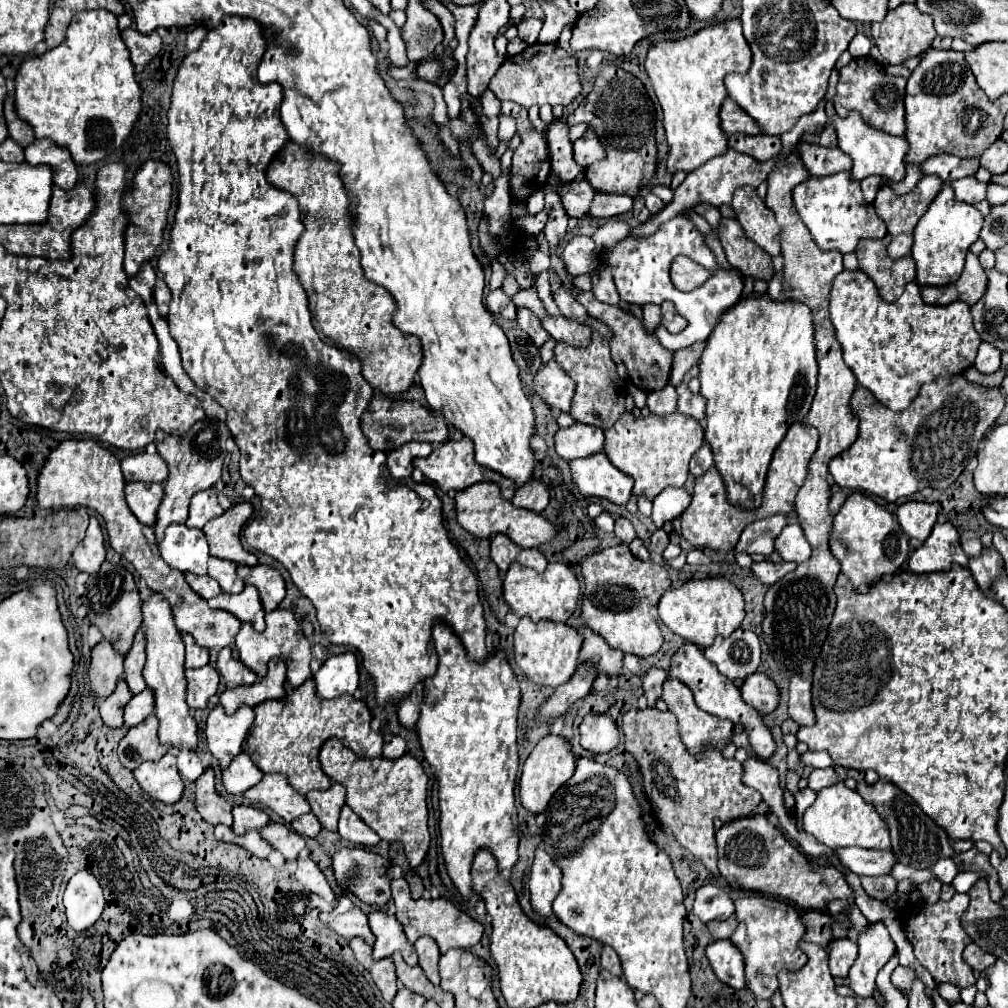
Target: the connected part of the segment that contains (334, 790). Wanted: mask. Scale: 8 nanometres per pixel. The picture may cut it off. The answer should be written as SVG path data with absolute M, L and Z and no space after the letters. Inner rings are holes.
M332 784L328 790L324 792L308 792L306 794L312 812L316 814L316 818L320 820L320 824L326 830L336 830L338 826L338 818L340 818L340 810L344 806L344 798L346 798L346 788L342 784Z

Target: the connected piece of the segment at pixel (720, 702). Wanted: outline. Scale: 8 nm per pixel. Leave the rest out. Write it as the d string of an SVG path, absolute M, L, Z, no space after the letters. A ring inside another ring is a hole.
M694 644L682 646L682 648L674 654L674 658L672 658L672 668L670 668L668 676L682 680L682 682L694 692L696 704L698 704L704 712L710 712L710 714L714 714L714 716L718 716L718 718L730 720L734 726L740 724L740 726L744 728L744 732L748 734L752 752L754 752L756 756L760 756L762 760L772 758L772 754L776 752L776 742L774 742L772 732L770 732L770 728L766 726L762 714L760 714L758 710L754 710L752 706L748 706L748 704L742 700L742 694L740 694L740 690L734 686L734 682L728 680L724 674L718 672L718 668L704 656L704 650L700 650L700 648L694 646Z

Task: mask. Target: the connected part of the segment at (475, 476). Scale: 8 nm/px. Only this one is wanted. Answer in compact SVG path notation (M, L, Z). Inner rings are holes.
M462 438L460 442L454 442L454 440L446 440L440 448L436 448L428 458L416 458L414 460L414 466L420 468L424 472L424 476L432 482L436 482L444 492L460 492L472 484L478 484L478 482L494 482L494 484L500 484L502 488L502 496L504 498L512 498L514 492L516 492L516 486L514 482L510 482L510 478L494 472L494 470L488 470L484 466L478 466L474 462L474 444L470 442L470 438Z

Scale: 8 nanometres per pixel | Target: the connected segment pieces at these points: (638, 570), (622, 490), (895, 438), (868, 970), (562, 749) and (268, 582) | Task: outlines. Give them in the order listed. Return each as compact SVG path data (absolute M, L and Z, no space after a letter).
M618 544L586 556L582 560L582 576L586 584L582 598L582 622L600 634L610 648L640 658L656 654L664 642L658 628L656 604L672 586L668 570L662 564L634 558L626 544Z
M594 454L592 458L572 460L570 470L574 484L584 496L606 498L614 504L624 506L628 504L634 482L628 474L614 468L614 464L606 456Z
M962 374L936 378L922 386L918 398L902 412L886 410L870 390L856 386L850 408L860 422L860 432L856 442L830 462L828 472L840 488L874 494L886 502L912 496L926 486L948 488L976 456L978 442L996 422L1004 404L1000 388L970 384Z
M882 922L872 924L864 934L858 936L860 954L850 968L848 986L860 998L874 996L876 990L876 974L896 952L896 946Z
M556 734L544 736L536 744L536 748L530 752L530 756L526 758L524 768L522 768L522 776L520 776L520 802L522 802L522 806L532 814L544 812L552 794L562 784L566 784L566 780L574 774L574 770L576 770L576 758L574 758L570 746L566 744L566 740Z
M238 564L238 576L260 590L260 600L266 612L272 612L278 608L278 604L286 596L286 586L280 576L280 572L272 566L242 566Z

